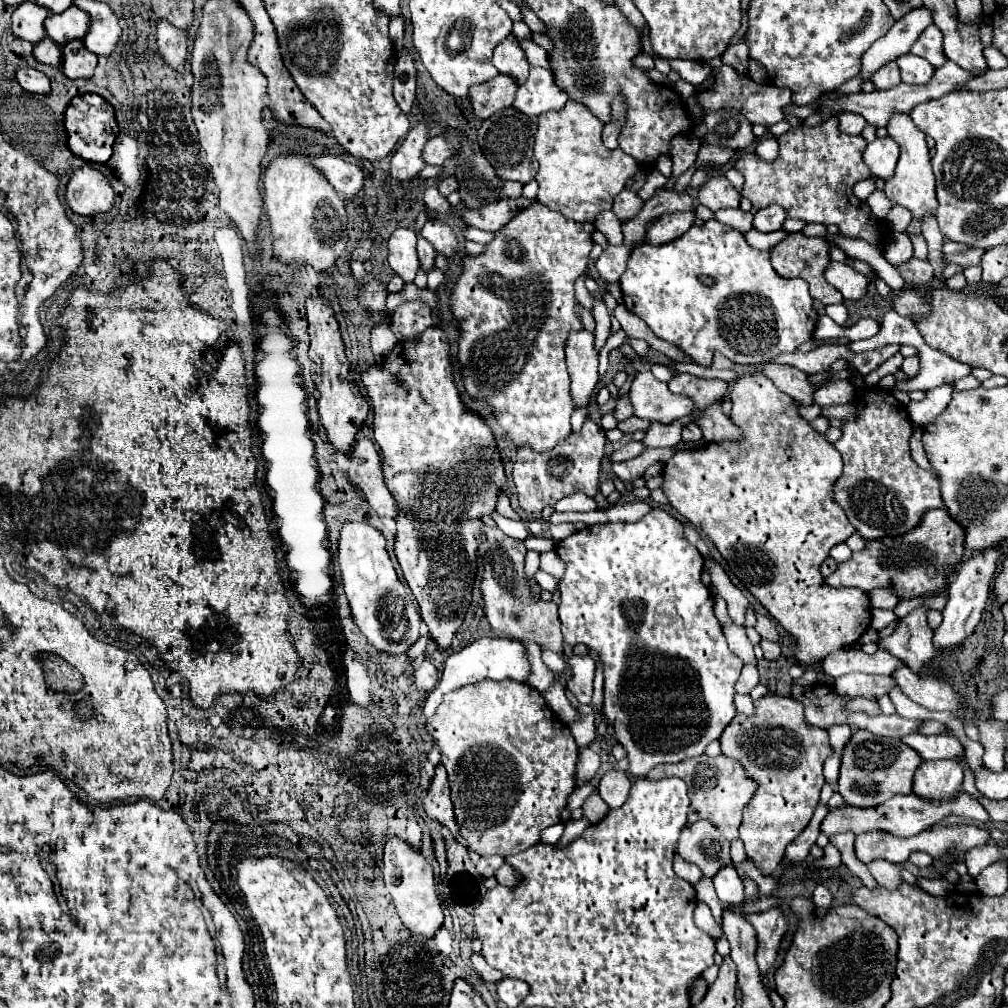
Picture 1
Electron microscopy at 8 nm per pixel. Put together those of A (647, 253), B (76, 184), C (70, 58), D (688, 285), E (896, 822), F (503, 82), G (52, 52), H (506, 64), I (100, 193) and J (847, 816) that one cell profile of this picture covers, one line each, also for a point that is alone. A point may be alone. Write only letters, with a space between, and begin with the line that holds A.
A D
B I
C
E J
F
G
H

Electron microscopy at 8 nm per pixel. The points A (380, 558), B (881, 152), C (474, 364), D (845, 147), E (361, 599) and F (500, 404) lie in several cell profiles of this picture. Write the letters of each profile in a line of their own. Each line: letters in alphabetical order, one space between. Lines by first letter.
A E
B
C F
D

